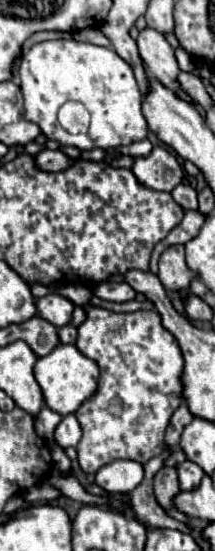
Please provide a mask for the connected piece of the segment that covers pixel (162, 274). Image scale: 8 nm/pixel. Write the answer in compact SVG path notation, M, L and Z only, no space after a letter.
M174 245L174 247L166 249L160 255L158 269L160 269L158 277L160 277L162 285L172 293L188 291L190 283L198 277L194 271L188 269L188 265L184 261L184 247L182 245Z

